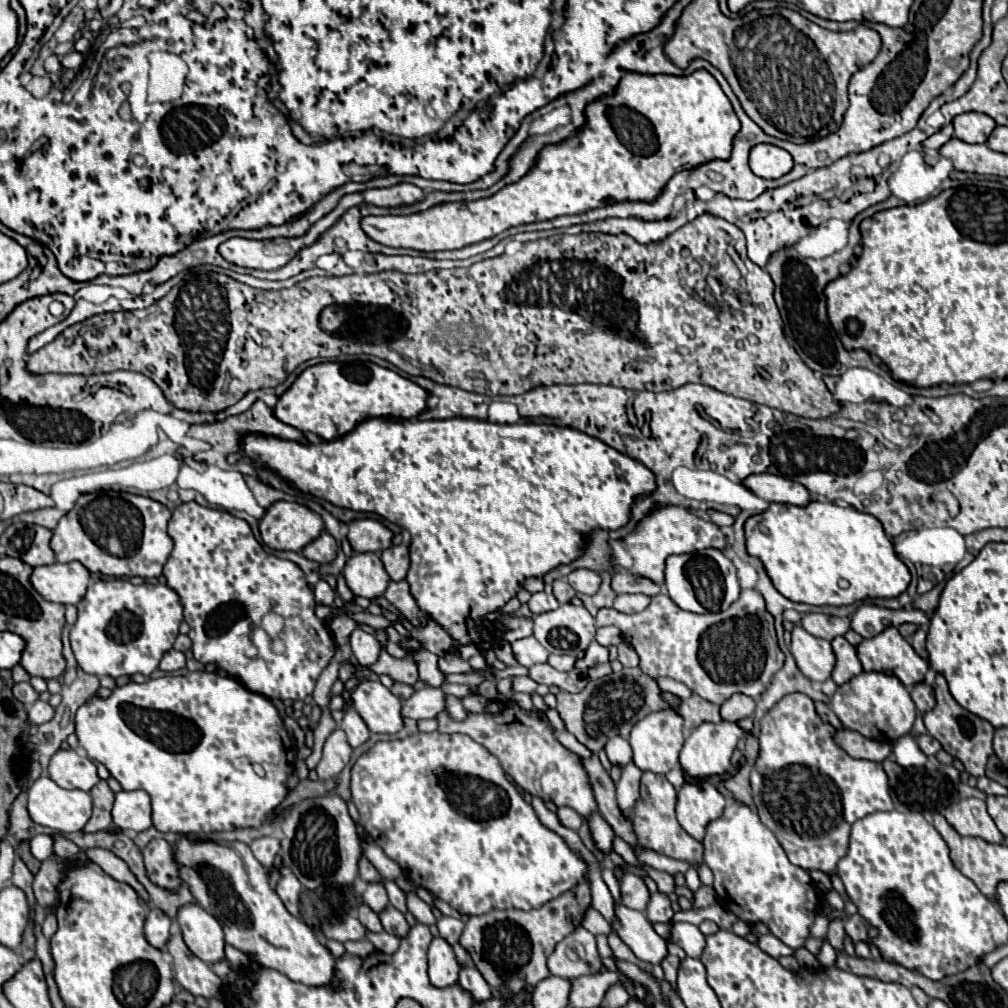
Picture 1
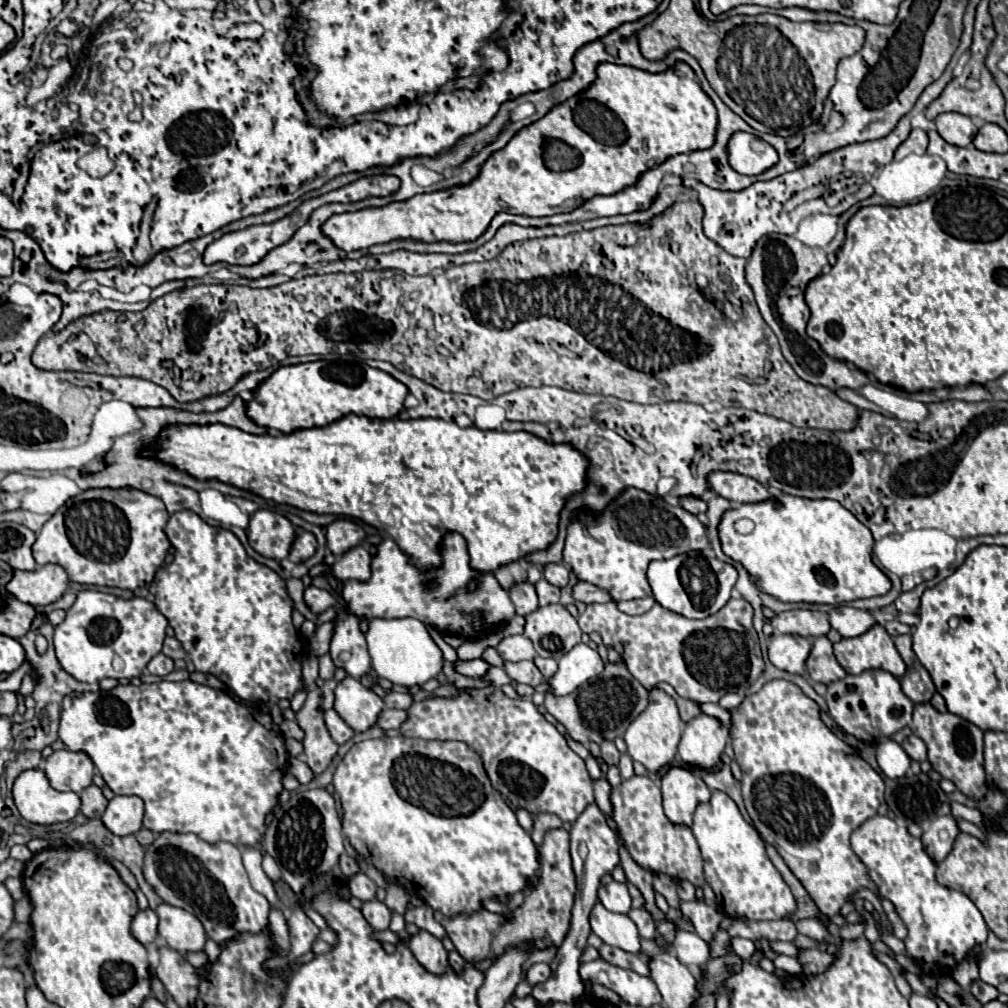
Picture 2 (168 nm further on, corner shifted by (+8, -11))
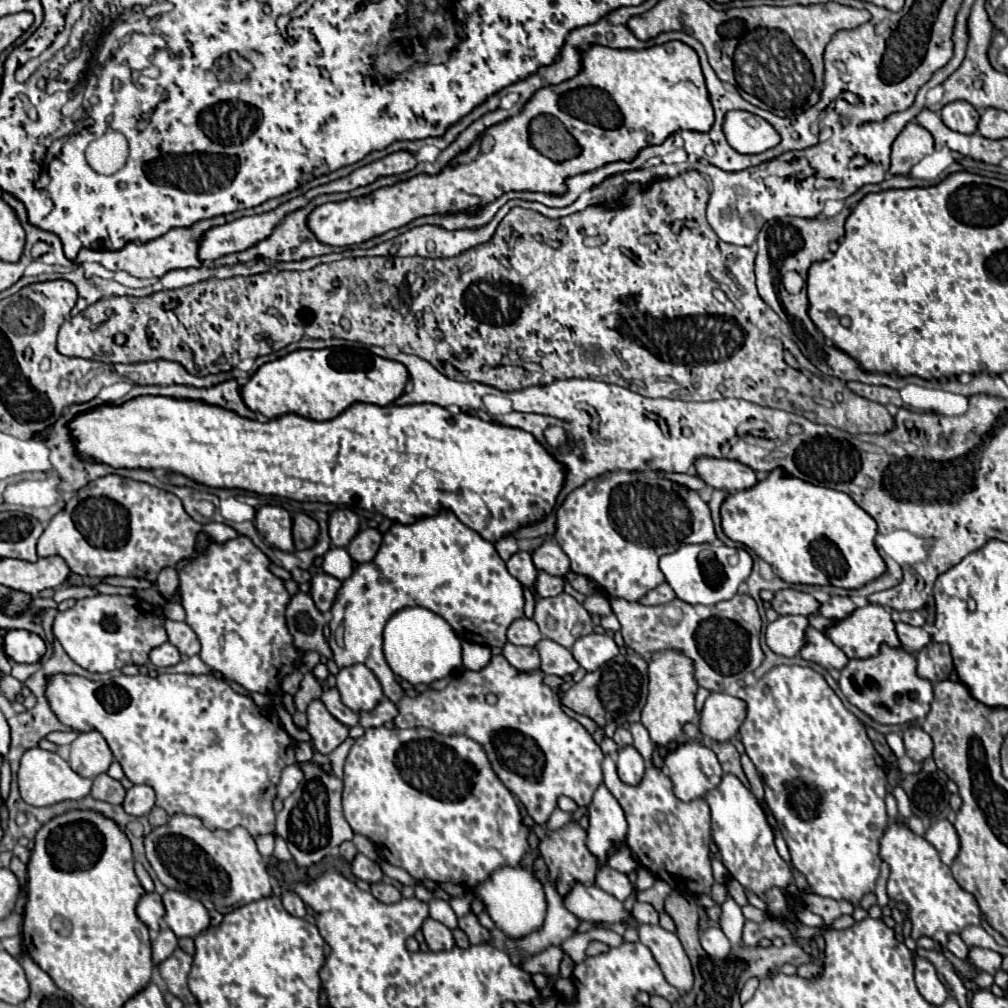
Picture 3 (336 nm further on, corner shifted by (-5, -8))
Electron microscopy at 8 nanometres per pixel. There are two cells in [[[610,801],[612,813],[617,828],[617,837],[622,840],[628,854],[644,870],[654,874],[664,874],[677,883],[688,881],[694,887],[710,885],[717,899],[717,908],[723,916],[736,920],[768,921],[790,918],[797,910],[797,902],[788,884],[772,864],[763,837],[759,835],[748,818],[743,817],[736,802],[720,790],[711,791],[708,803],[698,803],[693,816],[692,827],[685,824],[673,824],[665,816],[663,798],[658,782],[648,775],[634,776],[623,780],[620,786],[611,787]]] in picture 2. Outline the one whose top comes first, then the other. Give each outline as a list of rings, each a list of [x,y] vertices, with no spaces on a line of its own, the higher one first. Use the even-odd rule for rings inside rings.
[[[648,775],[634,776],[623,780],[620,786],[611,787],[610,801],[612,813],[610,818],[614,820],[617,828],[617,837],[622,840],[628,854],[644,870],[654,874],[664,874],[673,878],[677,883],[688,881],[694,887],[703,887],[706,883],[703,869],[703,858],[696,837],[693,836],[691,827],[685,824],[673,824],[665,816],[663,798],[658,782],[653,781]]]
[[[713,790],[708,803],[698,803],[691,830],[703,858],[706,883],[714,891],[717,908],[723,916],[768,921],[790,918],[796,912],[796,899],[768,858],[763,837],[751,821],[743,817],[736,802],[726,792]]]

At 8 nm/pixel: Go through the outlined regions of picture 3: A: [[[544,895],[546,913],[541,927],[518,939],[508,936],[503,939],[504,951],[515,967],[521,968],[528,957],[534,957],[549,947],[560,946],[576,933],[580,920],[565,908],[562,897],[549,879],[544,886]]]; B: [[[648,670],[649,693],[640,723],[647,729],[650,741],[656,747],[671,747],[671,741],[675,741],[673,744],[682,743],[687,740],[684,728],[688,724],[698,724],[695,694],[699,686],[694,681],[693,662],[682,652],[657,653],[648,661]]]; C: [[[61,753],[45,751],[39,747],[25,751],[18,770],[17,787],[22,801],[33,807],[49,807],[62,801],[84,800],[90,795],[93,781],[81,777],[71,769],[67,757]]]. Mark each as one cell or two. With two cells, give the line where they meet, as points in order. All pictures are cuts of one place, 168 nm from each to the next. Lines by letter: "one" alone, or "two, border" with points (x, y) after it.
A: one
B: one
C: one

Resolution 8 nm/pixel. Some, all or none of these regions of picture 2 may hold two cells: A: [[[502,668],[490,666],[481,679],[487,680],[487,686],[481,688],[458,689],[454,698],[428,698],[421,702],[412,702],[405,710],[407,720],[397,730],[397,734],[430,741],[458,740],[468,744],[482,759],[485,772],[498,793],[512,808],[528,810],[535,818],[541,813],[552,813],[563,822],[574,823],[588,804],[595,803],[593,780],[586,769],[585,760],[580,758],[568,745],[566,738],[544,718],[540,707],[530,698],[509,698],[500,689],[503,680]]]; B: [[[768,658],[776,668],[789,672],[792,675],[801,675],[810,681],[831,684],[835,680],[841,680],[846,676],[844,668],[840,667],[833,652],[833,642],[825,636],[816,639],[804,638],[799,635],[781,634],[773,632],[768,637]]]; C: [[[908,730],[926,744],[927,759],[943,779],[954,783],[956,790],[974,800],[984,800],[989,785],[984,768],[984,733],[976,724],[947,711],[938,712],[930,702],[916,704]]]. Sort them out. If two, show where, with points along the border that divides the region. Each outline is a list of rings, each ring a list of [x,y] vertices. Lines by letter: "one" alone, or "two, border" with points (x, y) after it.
A: one
B: two, border (810, 640), (810, 651), (804, 662), (806, 675)
C: one

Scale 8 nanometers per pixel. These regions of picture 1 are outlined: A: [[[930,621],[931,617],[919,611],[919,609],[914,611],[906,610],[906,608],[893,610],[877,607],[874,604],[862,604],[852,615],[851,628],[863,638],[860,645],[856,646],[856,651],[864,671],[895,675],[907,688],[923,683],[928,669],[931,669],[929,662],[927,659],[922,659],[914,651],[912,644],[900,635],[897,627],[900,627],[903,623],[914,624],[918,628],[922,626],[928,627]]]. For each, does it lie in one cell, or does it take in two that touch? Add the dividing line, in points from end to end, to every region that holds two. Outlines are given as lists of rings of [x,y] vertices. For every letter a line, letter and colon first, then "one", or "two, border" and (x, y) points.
A: two, border (896, 628), (893, 625), (889, 625), (874, 636), (863, 639)

